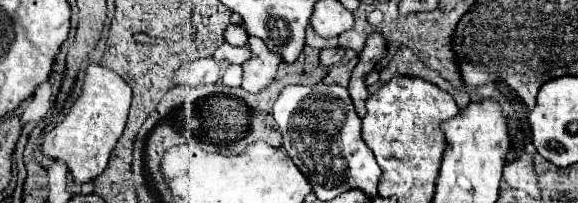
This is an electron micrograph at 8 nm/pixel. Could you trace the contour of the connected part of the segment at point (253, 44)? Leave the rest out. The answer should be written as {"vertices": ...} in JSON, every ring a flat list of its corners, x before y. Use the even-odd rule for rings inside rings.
{"vertices":[[250,37,248,45,252,49,252,57,242,65,244,67,242,87,248,93,260,93,274,81,282,59,278,59,274,51,266,51,266,45,258,37]]}

